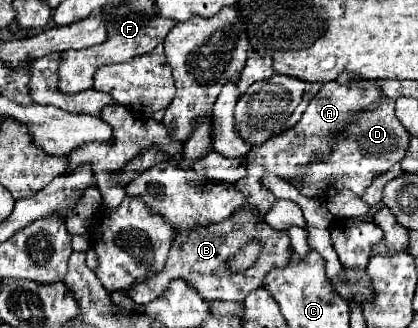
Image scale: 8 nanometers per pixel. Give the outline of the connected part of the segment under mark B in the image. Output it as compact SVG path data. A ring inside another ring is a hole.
M239 214L239 218L227 218L219 224L191 230L191 234L177 232L169 258L167 258L167 266L155 278L151 278L151 282L143 282L143 286L135 286L135 290L129 290L129 294L131 298L135 298L135 302L149 304L151 300L161 298L173 280L185 280L207 302L211 300L233 300L233 302L239 300L241 302L247 298L249 292L263 286L263 278L273 268L281 268L281 266L285 268L289 264L289 258L291 258L291 244L289 244L287 234L271 230L267 224L255 226L255 222L251 222L251 214ZM253 238L261 238L265 242L265 254L261 254L257 264L253 264L253 268L239 272L239 274L231 274L227 268L223 268L227 258L233 256L241 246L245 246Z

